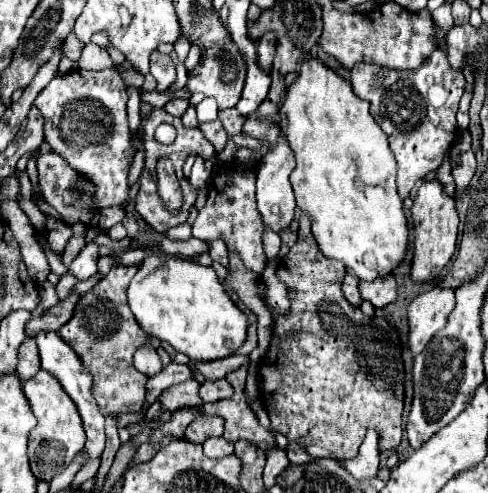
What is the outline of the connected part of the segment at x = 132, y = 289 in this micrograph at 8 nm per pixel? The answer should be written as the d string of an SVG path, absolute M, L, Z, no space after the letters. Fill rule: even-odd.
M154 253L148 255L138 273L132 277L128 287L128 305L140 323L140 327L146 331L146 335L156 337L160 341L168 341L176 351L188 355L194 361L214 361L232 355L246 339L246 315L234 305L234 301L228 297L224 285L218 281L218 275L212 267L204 267L192 259L182 259L176 255L164 255Z

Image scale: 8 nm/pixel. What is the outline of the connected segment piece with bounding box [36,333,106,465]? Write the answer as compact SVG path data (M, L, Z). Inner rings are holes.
M38 333L36 335L36 345L40 351L40 361L42 361L42 369L48 371L50 375L54 375L58 379L58 383L62 385L62 389L68 393L68 397L76 403L78 413L84 421L84 429L88 435L86 447L82 449L82 465L88 465L94 459L100 459L102 451L104 451L104 443L106 443L106 435L104 435L104 417L102 413L96 409L96 401L92 401L92 393L90 393L90 377L88 371L84 369L84 365L80 365L80 359L76 357L76 353L72 353L72 349L68 345L64 345L64 341L60 341L58 333Z

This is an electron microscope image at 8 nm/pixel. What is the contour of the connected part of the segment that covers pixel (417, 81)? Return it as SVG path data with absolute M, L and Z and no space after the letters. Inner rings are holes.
M436 49L418 69L404 75L402 71L384 69L374 63L356 63L350 69L350 83L358 97L370 101L372 117L388 135L390 149L398 161L398 193L406 199L414 183L436 171L452 149L458 137L456 111L466 79L460 69L448 63L444 49Z

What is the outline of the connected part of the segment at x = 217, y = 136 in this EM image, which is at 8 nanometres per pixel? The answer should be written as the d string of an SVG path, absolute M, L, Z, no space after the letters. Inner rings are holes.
M220 121L200 123L198 127L208 137L208 141L212 141L212 145L216 145L216 151L220 153L224 149L224 141L226 141L226 133L224 133L224 127L220 125Z

